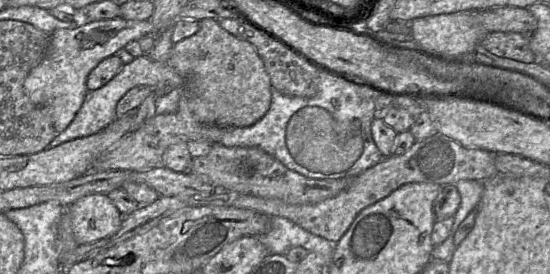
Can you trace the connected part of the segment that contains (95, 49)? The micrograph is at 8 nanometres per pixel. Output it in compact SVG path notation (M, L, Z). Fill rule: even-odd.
M121 17L88 21L74 29L57 29L51 33L43 60L24 81L26 94L34 104L51 109L54 129L61 133L72 122L85 100L90 72L102 60L117 54L127 43L150 34L154 34L150 20L126 20Z

